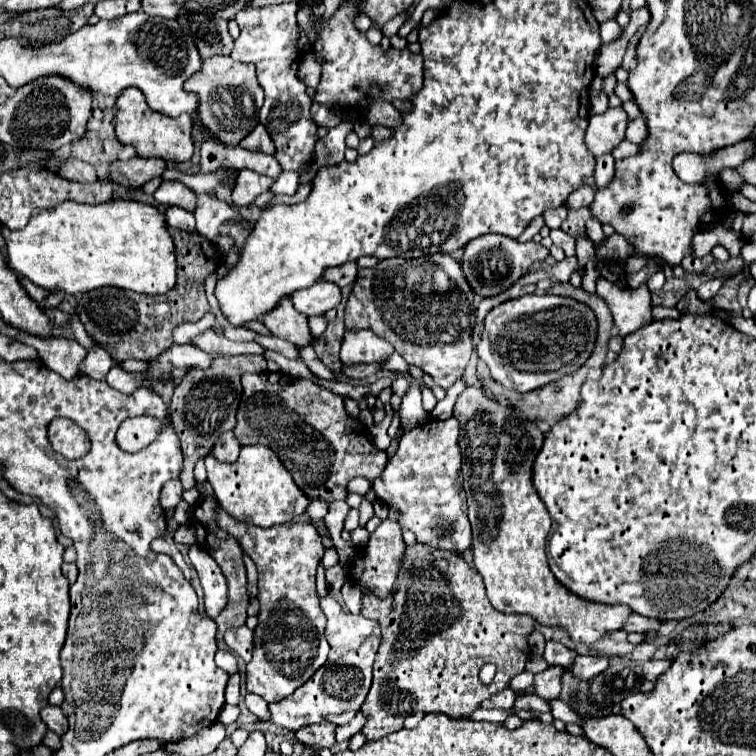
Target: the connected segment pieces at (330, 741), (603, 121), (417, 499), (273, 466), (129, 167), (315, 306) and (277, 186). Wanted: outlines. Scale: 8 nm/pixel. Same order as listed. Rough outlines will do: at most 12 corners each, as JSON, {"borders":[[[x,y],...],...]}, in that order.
{"borders":[[[330,722],[302,726],[296,740],[312,748],[336,744]],[[622,108],[588,118],[584,142],[594,158],[624,140]],[[458,420],[400,438],[372,488],[418,542],[462,554],[472,530]],[[266,446],[206,456],[220,508],[260,528],[302,516],[308,496]],[[116,160],[110,178],[140,188],[166,170],[164,160]],[[332,282],[294,292],[294,308],[306,316],[326,314],[340,304]],[[312,164],[302,172],[282,172],[272,184],[274,194],[296,194],[298,178],[306,174]]]}

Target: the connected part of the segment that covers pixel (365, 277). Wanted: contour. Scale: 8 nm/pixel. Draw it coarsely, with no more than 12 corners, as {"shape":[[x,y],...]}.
{"shape":[[434,254],[360,268],[346,328],[370,328],[442,388],[472,356],[474,292]]}

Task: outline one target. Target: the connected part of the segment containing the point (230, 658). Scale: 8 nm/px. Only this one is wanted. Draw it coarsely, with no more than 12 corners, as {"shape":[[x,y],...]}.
{"shape":[[218,649],[215,663],[228,674],[239,672],[236,658]]}

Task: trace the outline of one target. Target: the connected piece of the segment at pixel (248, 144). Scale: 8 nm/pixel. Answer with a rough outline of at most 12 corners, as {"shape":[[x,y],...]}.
{"shape":[[258,124],[242,142],[250,152],[274,154],[274,144]]}

